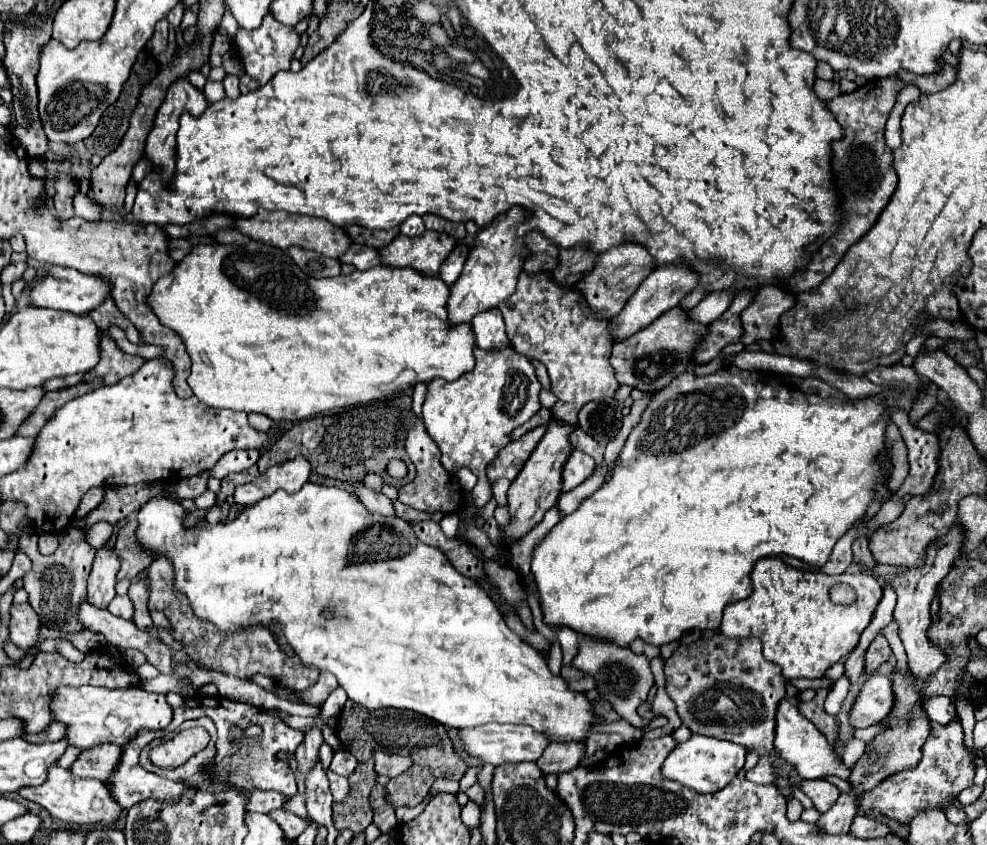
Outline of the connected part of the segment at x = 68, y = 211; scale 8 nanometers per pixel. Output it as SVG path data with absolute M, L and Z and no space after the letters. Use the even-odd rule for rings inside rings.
M59 175L55 183L55 209L59 213L59 219L73 217L73 195L77 193L77 187L73 185L71 175Z

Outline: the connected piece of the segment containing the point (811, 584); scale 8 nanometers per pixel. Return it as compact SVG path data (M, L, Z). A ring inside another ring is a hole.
M777 557L759 559L749 577L753 593L743 601L733 601L725 607L719 633L733 639L747 637L747 625L751 625L751 635L763 643L765 659L779 665L785 679L823 677L825 669L855 649L859 635L869 625L869 619L883 595L881 583L873 575L841 573L829 577L795 569ZM837 583L849 583L859 601L849 607L831 603L829 589Z

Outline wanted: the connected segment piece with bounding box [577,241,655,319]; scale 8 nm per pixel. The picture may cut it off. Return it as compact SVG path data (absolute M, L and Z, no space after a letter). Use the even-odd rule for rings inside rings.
M625 241L617 247L611 247L609 251L605 251L595 269L589 271L579 283L579 291L585 295L587 303L597 311L597 315L601 319L605 317L615 317L621 313L623 305L629 301L629 297L635 293L635 289L641 285L641 281L655 269L655 261L651 257L651 253L647 251L645 245L633 243L633 241Z

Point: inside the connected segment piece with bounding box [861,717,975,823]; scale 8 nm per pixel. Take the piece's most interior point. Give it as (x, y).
(946, 768)

